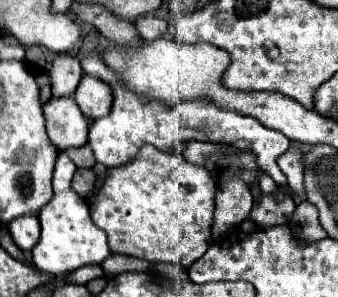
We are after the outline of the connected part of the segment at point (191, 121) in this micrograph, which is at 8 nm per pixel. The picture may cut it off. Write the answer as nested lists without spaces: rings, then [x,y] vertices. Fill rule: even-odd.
[[[103,45],[95,47],[93,51],[81,53],[83,71],[91,73],[93,77],[97,77],[101,81],[107,81],[113,87],[113,97],[115,97],[111,113],[101,117],[101,119],[95,119],[91,123],[91,139],[89,141],[91,141],[93,155],[95,155],[95,159],[99,163],[103,163],[107,167],[123,165],[123,163],[131,161],[137,155],[139,147],[143,147],[145,143],[149,143],[149,145],[153,145],[153,147],[157,147],[161,151],[171,151],[179,139],[183,139],[183,141],[197,139],[197,141],[211,141],[211,143],[245,145],[243,151],[253,153],[257,157],[257,165],[269,177],[273,177],[273,181],[277,185],[281,185],[281,187],[289,185],[289,189],[293,193],[305,195],[305,189],[303,189],[303,163],[301,163],[303,149],[297,149],[297,147],[289,149],[291,141],[283,133],[261,125],[253,117],[235,113],[231,109],[221,109],[213,101],[207,101],[205,97],[201,97],[199,101],[181,101],[175,107],[167,107],[161,101],[147,101],[147,97],[139,97],[137,93],[131,93],[131,89],[123,89],[123,85],[119,85],[119,77],[115,77],[115,73],[111,73],[111,69],[107,69],[107,65],[103,65],[103,61],[99,61],[99,49],[103,49]]]

